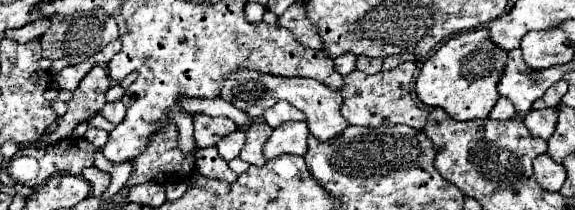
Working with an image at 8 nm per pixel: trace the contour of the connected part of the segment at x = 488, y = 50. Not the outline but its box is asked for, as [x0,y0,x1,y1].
[416,30,506,120]

